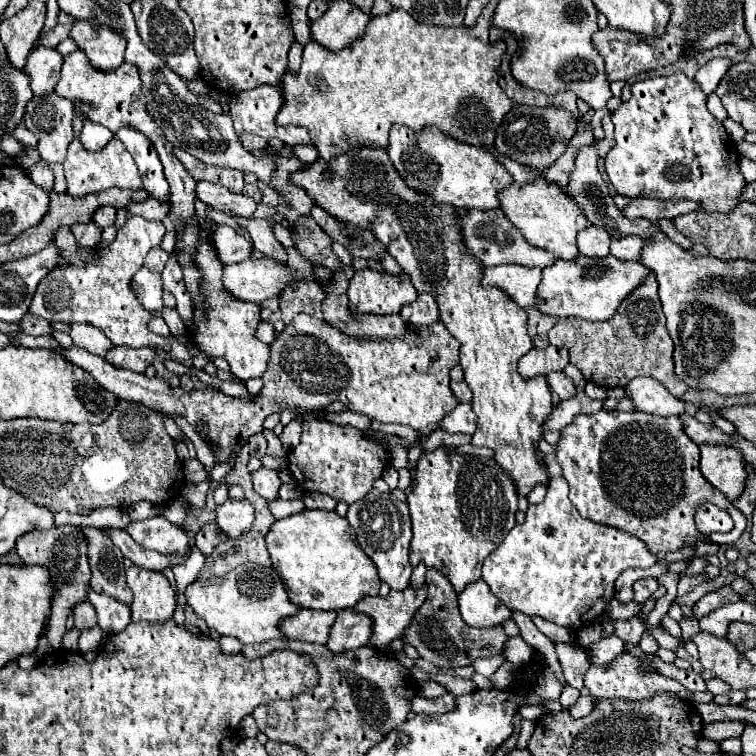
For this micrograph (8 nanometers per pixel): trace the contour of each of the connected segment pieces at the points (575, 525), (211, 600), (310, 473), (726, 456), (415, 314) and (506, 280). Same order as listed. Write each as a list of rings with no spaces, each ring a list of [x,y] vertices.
[[[564,476],[550,478],[544,502],[528,506],[526,520],[516,524],[504,542],[484,560],[482,578],[510,610],[518,610],[528,616],[542,616],[544,620],[576,632],[586,622],[592,622],[606,612],[610,600],[615,596],[615,580],[626,568],[650,568],[656,564],[656,560],[652,560],[648,548],[644,548],[640,540],[634,540],[634,536],[584,520],[568,500],[566,484],[568,482]]]
[[[244,562],[220,578],[192,582],[184,590],[184,596],[194,612],[206,620],[208,628],[220,632],[222,636],[234,636],[242,644],[286,638],[280,630],[280,622],[300,612],[300,606],[290,602],[280,576],[270,566],[260,566],[254,562]]]
[[[310,420],[302,424],[300,444],[288,454],[288,468],[304,490],[322,492],[334,500],[352,504],[366,496],[372,490],[374,480],[378,480],[384,468],[388,468],[388,446],[380,440],[364,438],[354,426]]]
[[[702,444],[700,452],[700,470],[706,480],[724,492],[728,500],[736,500],[744,490],[744,480],[748,476],[742,452],[722,444]]]
[[[420,292],[418,298],[410,304],[404,304],[400,310],[400,316],[404,322],[414,326],[426,326],[438,320],[438,306],[432,294]]]
[[[500,264],[484,268],[484,284],[502,288],[518,306],[536,308],[544,304],[538,298],[538,284],[542,282],[540,268],[524,268],[516,264]]]

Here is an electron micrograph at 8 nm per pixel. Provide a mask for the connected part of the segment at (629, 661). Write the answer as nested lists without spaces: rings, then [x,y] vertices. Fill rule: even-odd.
[[[620,654],[616,656],[610,664],[606,666],[596,666],[590,664],[586,676],[584,676],[584,686],[588,688],[590,696],[594,700],[626,700],[626,702],[644,702],[650,700],[658,694],[672,694],[678,696],[684,702],[692,702],[692,692],[688,688],[684,688],[680,682],[670,680],[658,672],[648,672],[642,670],[642,662],[630,654]]]

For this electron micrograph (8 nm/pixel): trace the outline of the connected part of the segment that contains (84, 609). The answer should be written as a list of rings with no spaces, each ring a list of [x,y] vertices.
[[[88,600],[76,604],[74,608],[74,626],[80,630],[88,630],[96,626],[96,612]]]

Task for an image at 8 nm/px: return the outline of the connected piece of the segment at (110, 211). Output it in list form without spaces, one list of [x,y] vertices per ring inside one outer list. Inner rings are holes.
[[[112,206],[98,208],[98,210],[96,210],[96,214],[94,214],[94,222],[96,222],[100,228],[112,226],[112,224],[116,222],[116,208],[112,208]]]

